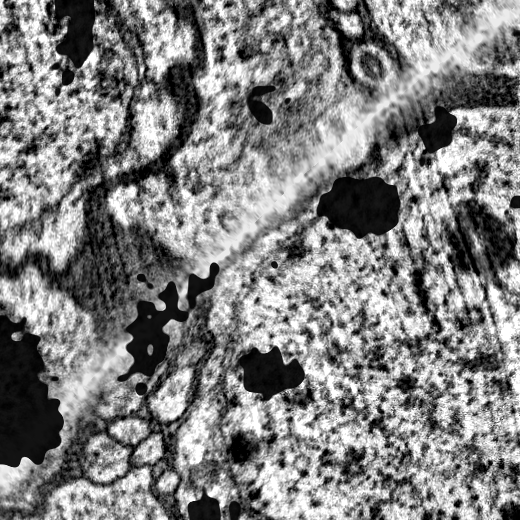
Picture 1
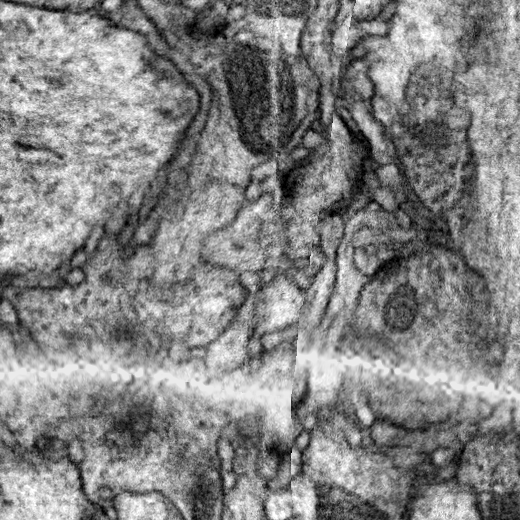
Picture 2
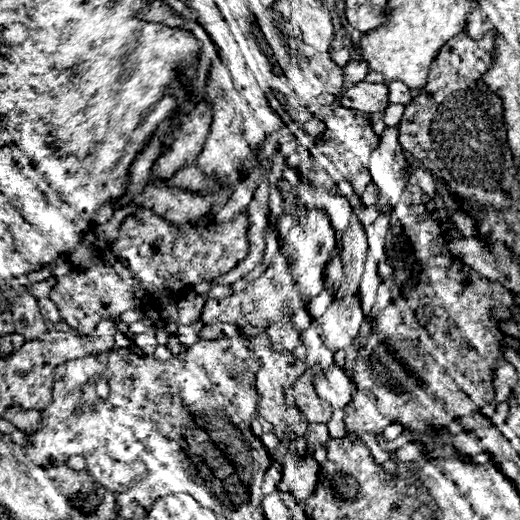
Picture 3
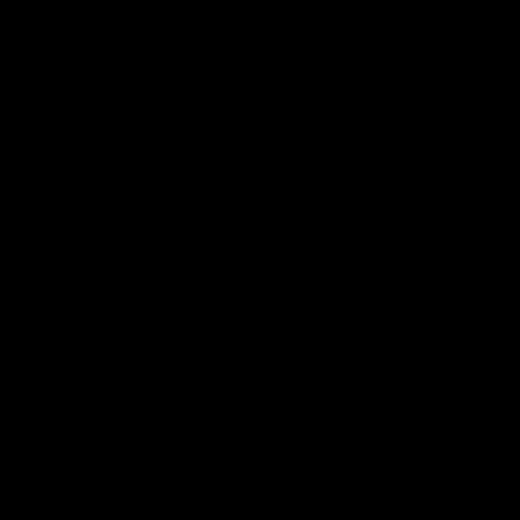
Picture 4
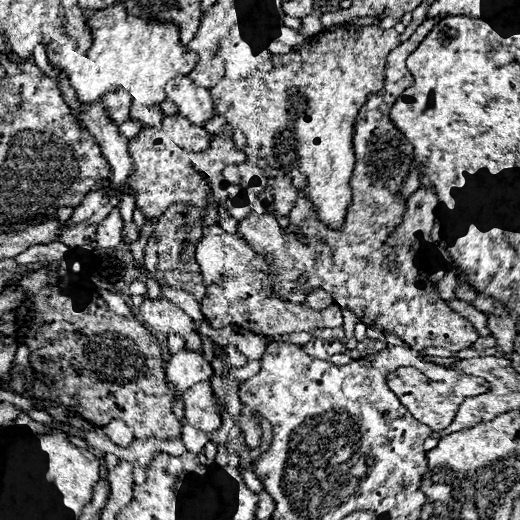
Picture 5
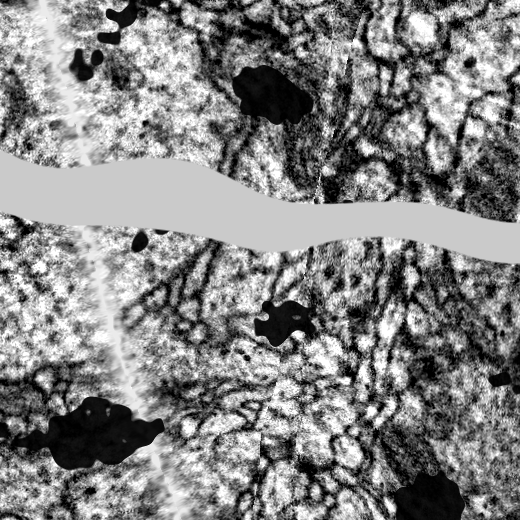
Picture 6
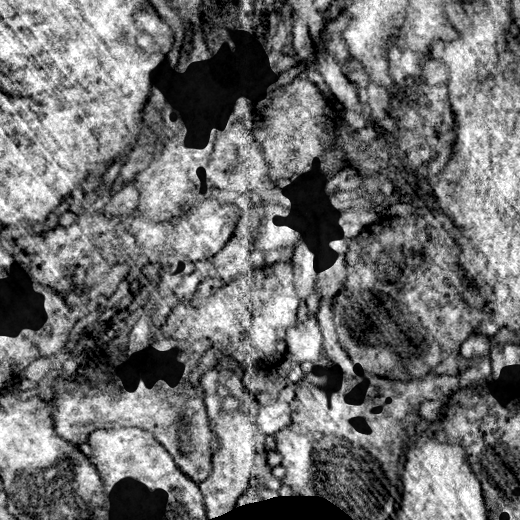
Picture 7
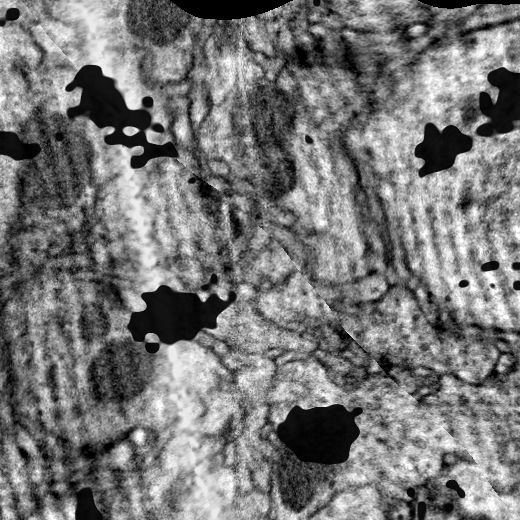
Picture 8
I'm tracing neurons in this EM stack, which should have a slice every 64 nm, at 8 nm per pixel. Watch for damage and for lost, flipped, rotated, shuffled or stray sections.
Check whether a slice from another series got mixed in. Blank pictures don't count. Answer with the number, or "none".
1

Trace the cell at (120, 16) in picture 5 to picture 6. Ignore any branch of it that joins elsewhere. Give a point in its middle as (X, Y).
(480, 61)

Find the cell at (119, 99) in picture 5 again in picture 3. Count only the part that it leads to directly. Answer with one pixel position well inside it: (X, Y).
(400, 94)

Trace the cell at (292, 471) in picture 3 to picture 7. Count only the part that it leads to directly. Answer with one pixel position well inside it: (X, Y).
(274, 419)

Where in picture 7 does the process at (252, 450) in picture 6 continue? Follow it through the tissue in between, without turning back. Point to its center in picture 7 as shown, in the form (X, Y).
(246, 324)

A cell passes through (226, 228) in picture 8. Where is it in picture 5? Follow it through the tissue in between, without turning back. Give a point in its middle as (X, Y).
(162, 176)

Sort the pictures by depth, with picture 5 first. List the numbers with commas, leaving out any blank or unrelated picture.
5, 3, 8, 6, 2, 7

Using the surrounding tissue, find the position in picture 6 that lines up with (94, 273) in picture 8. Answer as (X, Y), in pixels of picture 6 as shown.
(444, 357)

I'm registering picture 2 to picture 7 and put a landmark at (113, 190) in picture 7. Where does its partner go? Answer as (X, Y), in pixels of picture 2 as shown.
(125, 253)

